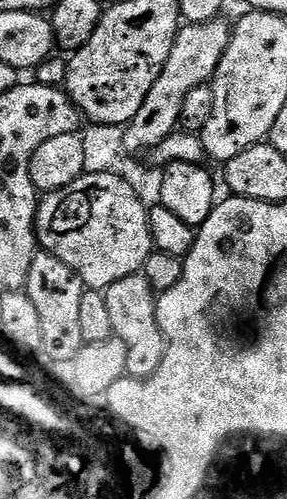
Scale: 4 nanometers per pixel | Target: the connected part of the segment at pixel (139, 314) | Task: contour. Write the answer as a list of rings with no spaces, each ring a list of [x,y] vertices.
[[[135,275],[112,283],[104,292],[114,336],[122,340],[124,347],[128,347],[127,374],[139,379],[150,377],[160,367],[168,344],[165,335],[162,334],[162,328],[156,323],[158,303],[154,288],[144,275]]]

